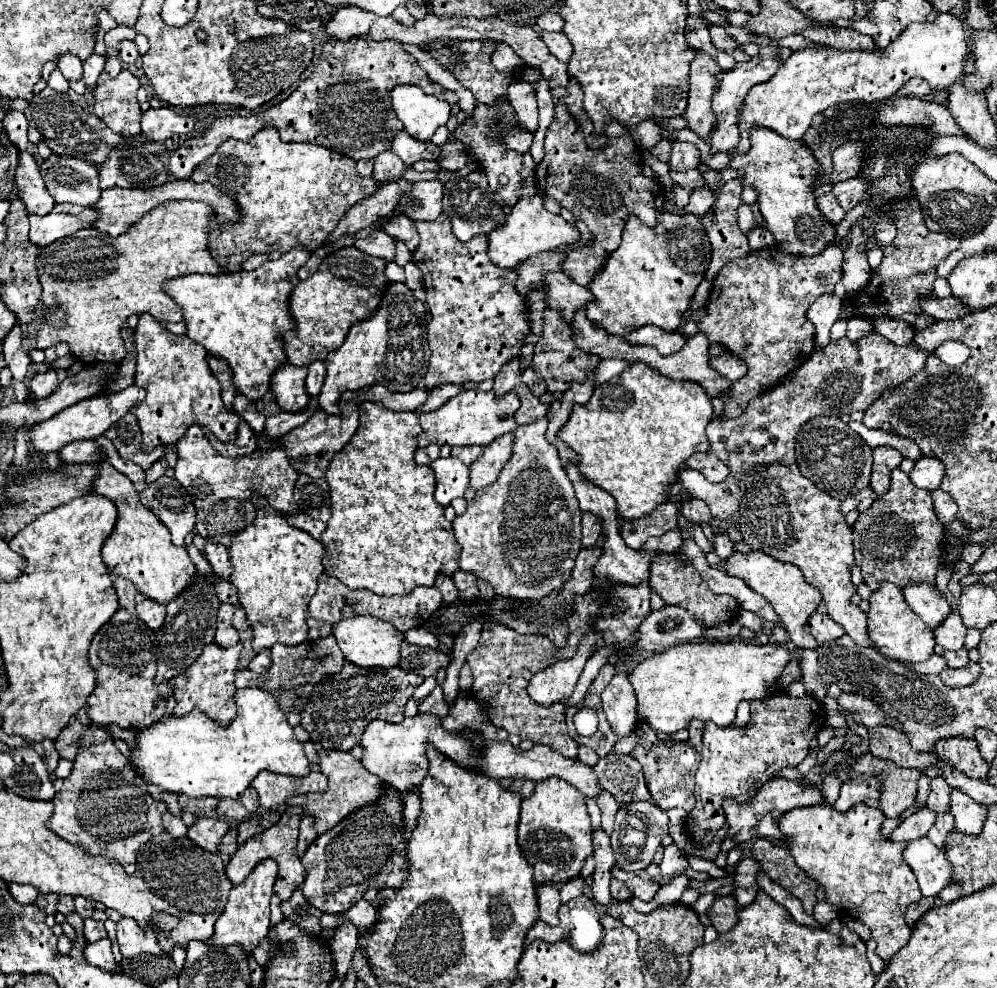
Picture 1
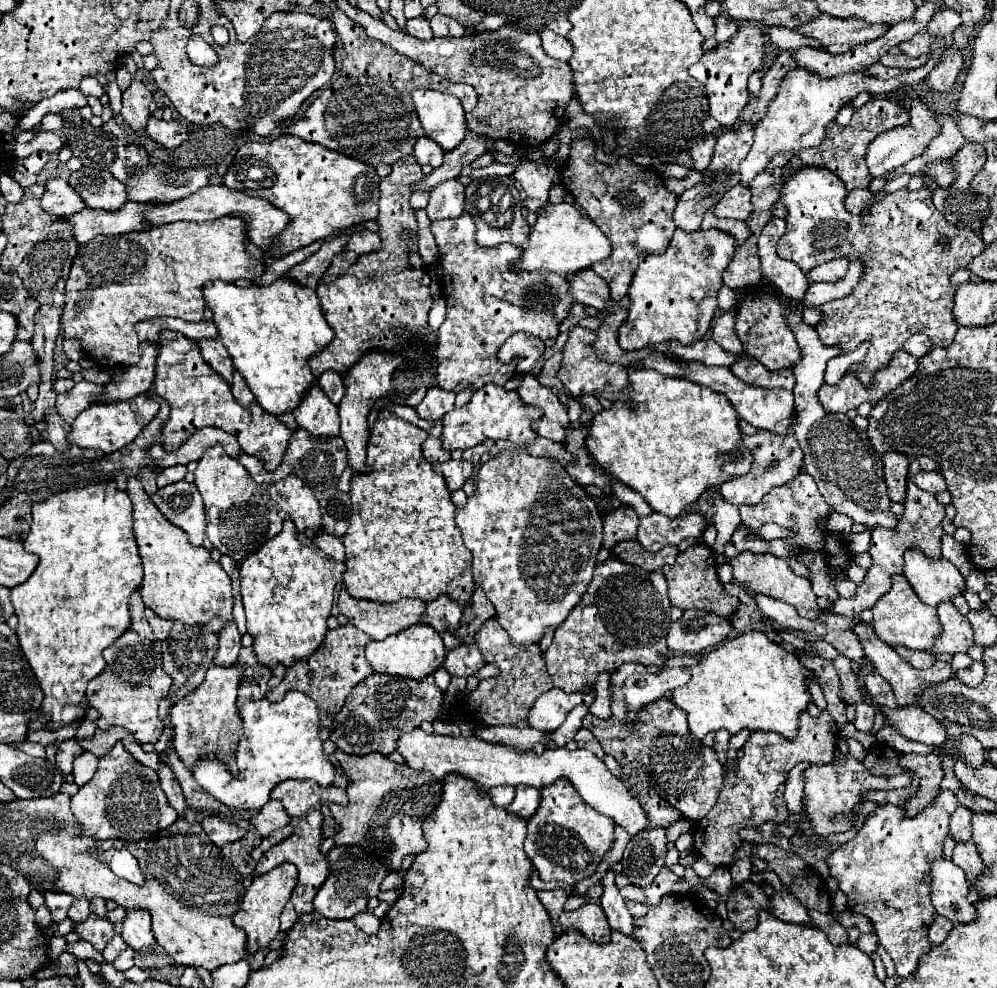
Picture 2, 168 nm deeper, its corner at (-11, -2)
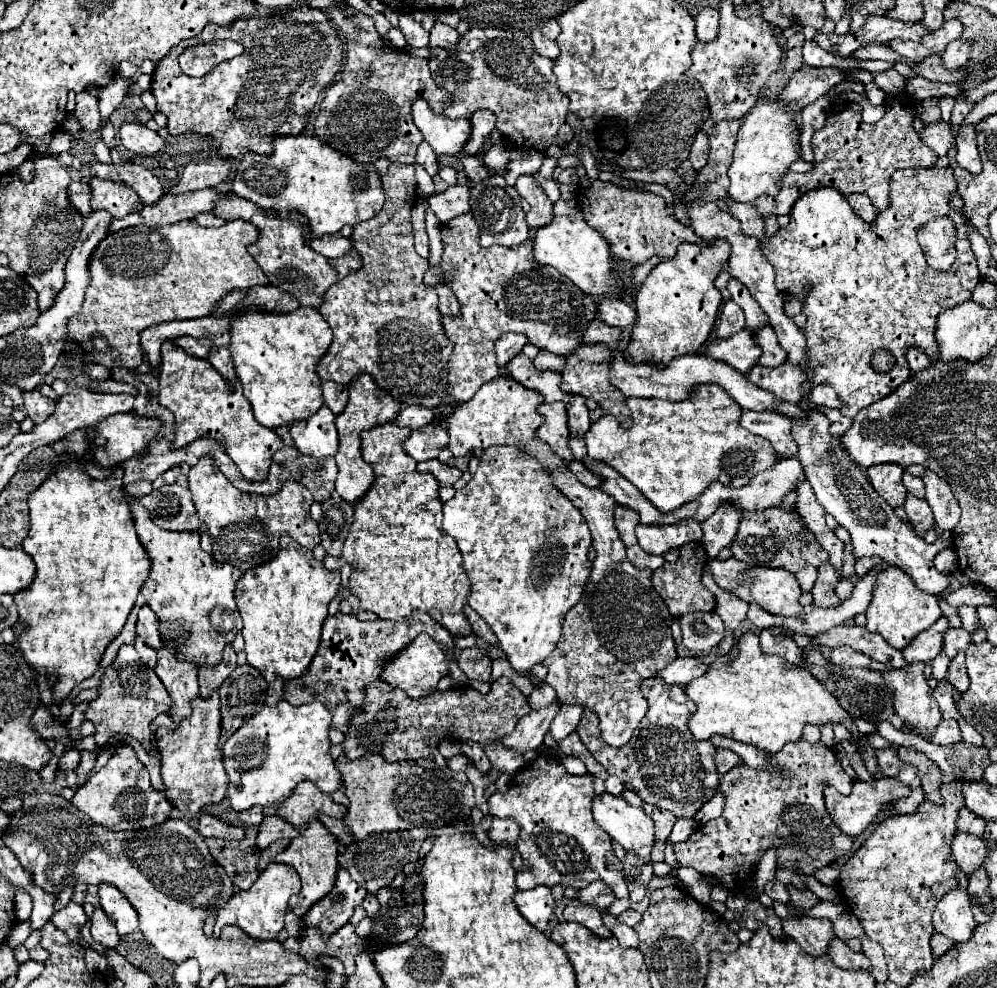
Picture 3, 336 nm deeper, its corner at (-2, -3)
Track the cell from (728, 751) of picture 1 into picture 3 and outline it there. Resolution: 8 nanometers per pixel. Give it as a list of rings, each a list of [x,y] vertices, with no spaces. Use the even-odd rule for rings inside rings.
[[[799,739],[775,753],[773,763],[785,771],[785,777],[747,765],[733,767],[721,777],[719,787],[723,795],[717,791],[711,801],[703,805],[695,815],[701,827],[687,841],[675,843],[673,847],[681,867],[693,867],[701,875],[715,877],[725,889],[735,891],[739,883],[745,883],[753,875],[761,859],[759,855],[771,847],[777,849],[777,867],[805,875],[813,875],[817,869],[839,861],[853,849],[853,837],[845,835],[825,809],[823,785],[833,785],[843,795],[849,795],[853,785],[853,779],[843,771],[833,749]]]

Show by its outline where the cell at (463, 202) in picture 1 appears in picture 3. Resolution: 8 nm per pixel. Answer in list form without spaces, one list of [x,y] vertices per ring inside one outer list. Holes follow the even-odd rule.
[[[493,175],[471,189],[471,213],[481,229],[481,247],[491,247],[491,245],[515,247],[529,237],[529,227],[525,223],[521,197],[517,189],[509,187],[505,179],[499,175]]]

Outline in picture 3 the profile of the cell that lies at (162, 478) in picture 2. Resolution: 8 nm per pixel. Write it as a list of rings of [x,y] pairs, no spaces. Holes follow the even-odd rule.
[[[173,467],[173,469],[165,471],[161,477],[157,477],[157,479],[153,481],[153,489],[159,489],[159,487],[163,487],[163,485],[171,485],[171,483],[175,483],[175,479],[177,479],[179,473],[181,473],[181,467]]]

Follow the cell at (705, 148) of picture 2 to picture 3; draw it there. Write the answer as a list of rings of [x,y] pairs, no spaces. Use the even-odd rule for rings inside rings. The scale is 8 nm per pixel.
[[[699,131],[699,135],[695,137],[695,143],[691,147],[689,161],[693,163],[693,167],[697,171],[701,171],[701,167],[705,167],[705,163],[707,163],[707,155],[709,155],[709,137],[705,131]]]

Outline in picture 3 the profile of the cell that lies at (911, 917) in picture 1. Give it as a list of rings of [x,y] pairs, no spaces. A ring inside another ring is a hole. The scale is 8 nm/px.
[[[935,933],[933,939],[931,939],[931,947],[933,947],[933,955],[941,957],[941,955],[945,955],[945,953],[953,947],[953,943],[951,943],[951,939],[947,939],[947,937]]]

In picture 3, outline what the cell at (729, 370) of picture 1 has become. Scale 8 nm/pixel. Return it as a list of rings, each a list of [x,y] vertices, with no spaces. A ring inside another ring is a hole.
[[[951,167],[895,171],[891,177],[891,205],[889,209],[881,211],[873,223],[863,223],[837,189],[823,187],[799,197],[789,215],[789,225],[779,229],[771,239],[763,239],[761,251],[775,269],[775,287],[783,293],[803,297],[803,315],[807,317],[807,323],[801,327],[801,331],[807,337],[807,361],[803,365],[783,363],[777,368],[757,365],[747,373],[747,379],[789,403],[797,403],[797,399],[801,399],[801,385],[807,381],[811,389],[817,385],[831,385],[845,405],[841,413],[853,419],[863,407],[869,407],[871,403],[891,395],[901,383],[905,383],[905,379],[909,379],[911,371],[905,357],[907,349],[917,347],[929,357],[935,357],[939,351],[935,341],[937,315],[943,309],[969,301],[975,285],[981,281],[977,259],[967,237],[967,219],[951,205],[951,195],[955,193],[957,183]],[[945,215],[953,217],[957,223],[957,261],[949,271],[935,271],[925,263],[925,255],[917,243],[917,229],[923,223]],[[807,287],[811,287],[809,293],[803,291]],[[881,347],[897,355],[895,367],[883,375],[871,369],[871,355]]]

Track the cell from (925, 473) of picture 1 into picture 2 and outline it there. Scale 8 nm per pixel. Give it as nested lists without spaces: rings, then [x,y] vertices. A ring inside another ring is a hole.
[[[920,470],[916,476],[910,476],[910,480],[930,494],[938,494],[938,492],[946,490],[946,480],[942,478],[942,474],[938,470],[932,470],[932,472]]]

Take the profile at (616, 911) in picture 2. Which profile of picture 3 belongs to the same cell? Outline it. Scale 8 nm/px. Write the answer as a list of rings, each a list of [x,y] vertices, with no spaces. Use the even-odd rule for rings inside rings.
[[[603,915],[603,923],[605,923],[605,927],[609,927],[609,931],[617,937],[617,941],[621,943],[621,947],[637,947],[637,945],[639,945],[637,933],[635,933],[631,927],[619,923],[613,915]]]

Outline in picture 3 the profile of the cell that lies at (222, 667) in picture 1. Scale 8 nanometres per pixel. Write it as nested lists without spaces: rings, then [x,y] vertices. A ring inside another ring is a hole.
[[[219,695],[209,699],[193,699],[193,713],[175,731],[159,727],[155,733],[155,745],[161,753],[161,779],[165,795],[173,807],[177,807],[187,819],[195,819],[205,805],[221,803],[227,791],[227,773],[219,753],[221,737],[221,707]]]

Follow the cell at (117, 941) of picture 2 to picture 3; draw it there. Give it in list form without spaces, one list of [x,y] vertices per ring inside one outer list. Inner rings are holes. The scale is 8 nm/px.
[[[95,907],[95,913],[91,917],[91,935],[97,943],[113,949],[119,943],[119,935],[117,929],[113,927],[113,921],[105,915],[105,911],[101,907]]]

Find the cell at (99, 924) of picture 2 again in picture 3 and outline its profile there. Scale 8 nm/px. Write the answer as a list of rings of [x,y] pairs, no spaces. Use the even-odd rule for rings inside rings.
[[[69,903],[65,909],[61,909],[61,911],[57,911],[57,913],[53,913],[53,919],[49,919],[57,929],[61,929],[69,939],[77,939],[77,935],[79,935],[79,931],[81,931],[81,927],[87,923],[87,915],[85,915],[85,911],[83,911],[83,907],[81,905],[77,905],[77,903]]]

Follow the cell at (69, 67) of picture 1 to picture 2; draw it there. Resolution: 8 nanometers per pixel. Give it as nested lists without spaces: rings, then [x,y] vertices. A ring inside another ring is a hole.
[[[86,76],[86,78],[82,78],[82,82],[80,82],[80,86],[78,86],[86,96],[102,96],[104,94],[104,90],[102,90],[102,86],[98,84],[98,80],[94,78],[94,76]]]

